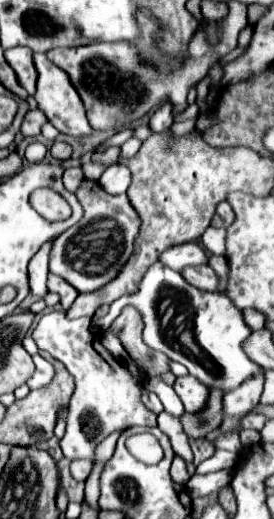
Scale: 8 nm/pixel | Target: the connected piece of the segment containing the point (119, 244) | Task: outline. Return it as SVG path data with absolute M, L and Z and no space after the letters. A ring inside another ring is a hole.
M82 180L76 198L84 206L84 218L72 230L58 236L50 252L50 272L62 276L78 292L96 292L112 282L134 254L134 238L140 230L140 216L126 194L112 196L94 180Z

